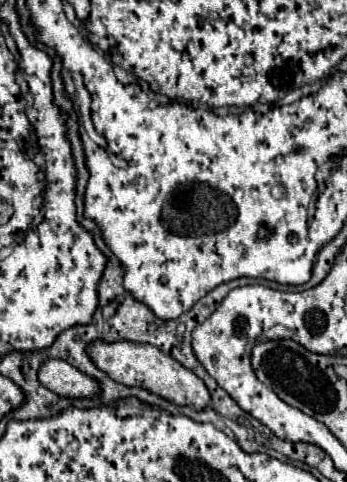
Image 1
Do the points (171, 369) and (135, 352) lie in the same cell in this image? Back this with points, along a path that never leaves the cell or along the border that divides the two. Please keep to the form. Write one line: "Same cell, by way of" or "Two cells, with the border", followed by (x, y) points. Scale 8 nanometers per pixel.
Same cell, by way of (164, 360)

